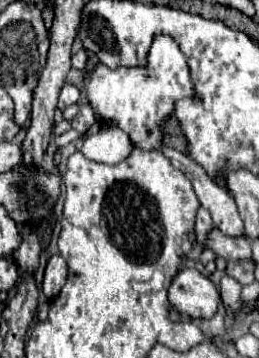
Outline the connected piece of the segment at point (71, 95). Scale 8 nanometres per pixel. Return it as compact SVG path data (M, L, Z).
M64 84L64 86L62 86L62 90L60 90L58 108L60 108L60 110L64 110L66 106L70 106L70 104L78 102L78 98L80 98L80 90L78 90L78 86L74 86L74 84Z

